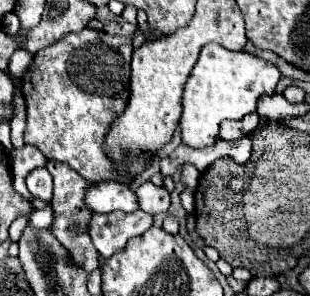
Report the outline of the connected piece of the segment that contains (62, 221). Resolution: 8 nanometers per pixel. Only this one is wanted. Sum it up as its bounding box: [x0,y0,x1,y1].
[46,161,100,273]

